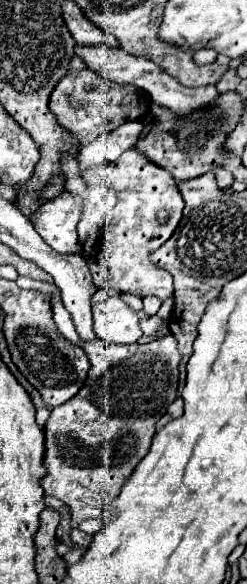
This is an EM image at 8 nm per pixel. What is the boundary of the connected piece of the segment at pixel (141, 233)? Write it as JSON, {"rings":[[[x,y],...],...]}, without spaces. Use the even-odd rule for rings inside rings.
{"rings":[[[132,148],[124,152],[122,158],[118,158],[116,162],[86,170],[84,180],[88,184],[106,182],[118,196],[118,204],[112,218],[112,230],[110,226],[106,228],[106,242],[98,256],[94,258],[94,264],[90,266],[90,274],[94,278],[96,288],[128,292],[138,298],[146,296],[158,296],[160,300],[170,298],[174,294],[172,274],[154,266],[150,262],[150,254],[172,236],[180,222],[180,208],[184,208],[184,200],[180,198],[174,178],[166,170],[156,168],[156,164],[148,162],[144,154]],[[158,208],[172,208],[172,218],[166,224],[156,222]]]}

